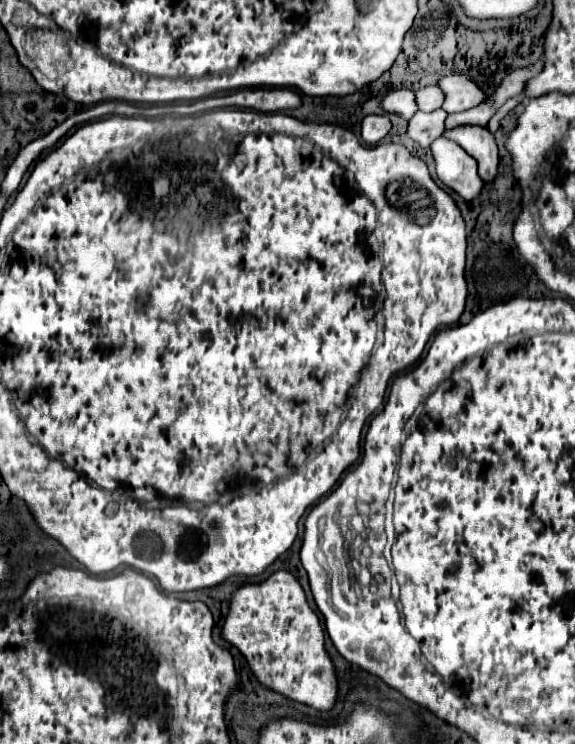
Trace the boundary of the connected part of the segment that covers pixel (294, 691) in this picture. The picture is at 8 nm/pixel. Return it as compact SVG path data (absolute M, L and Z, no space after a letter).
M285 570L271 574L261 584L239 586L221 628L221 640L245 656L261 686L319 712L331 710L339 696L337 672L323 638L319 618L309 608L301 584Z

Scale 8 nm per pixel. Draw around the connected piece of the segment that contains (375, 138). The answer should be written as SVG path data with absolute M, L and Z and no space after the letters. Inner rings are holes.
M371 114L361 122L361 138L367 144L379 144L391 130L391 120L387 114Z

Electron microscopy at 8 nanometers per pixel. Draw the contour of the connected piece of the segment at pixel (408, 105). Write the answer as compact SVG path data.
M401 88L401 90L393 90L389 92L385 98L383 98L383 104L381 104L389 114L397 114L405 120L409 120L417 110L419 106L415 104L415 92L409 90L409 88Z

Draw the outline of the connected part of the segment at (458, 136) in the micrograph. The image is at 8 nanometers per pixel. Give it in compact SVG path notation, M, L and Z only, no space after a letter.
M463 126L455 128L451 132L445 130L443 134L449 140L455 140L463 150L467 150L479 164L479 176L485 182L493 182L497 178L497 166L499 166L499 152L495 136L481 126Z

